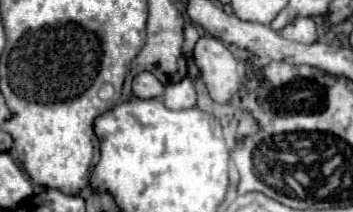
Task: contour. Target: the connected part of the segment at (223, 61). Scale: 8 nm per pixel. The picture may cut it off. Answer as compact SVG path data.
M203 36L195 46L195 64L203 74L203 82L209 96L219 104L229 104L239 92L241 74L237 72L237 60L227 44L217 38Z

